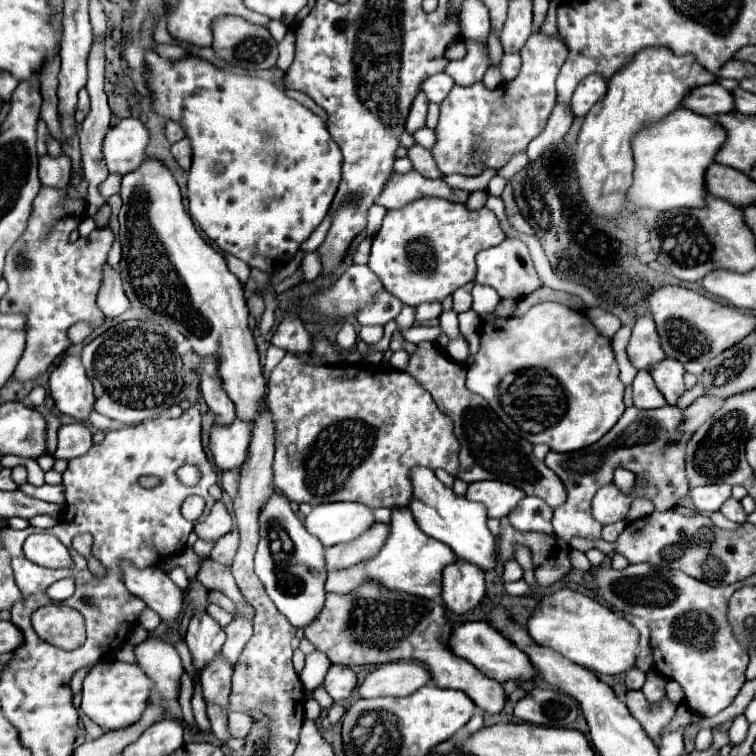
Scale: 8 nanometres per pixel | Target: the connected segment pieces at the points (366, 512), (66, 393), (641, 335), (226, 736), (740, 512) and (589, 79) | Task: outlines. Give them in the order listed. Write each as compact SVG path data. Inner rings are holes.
M360 502L318 504L304 520L310 534L318 536L324 546L350 542L374 524L374 514Z
M64 356L50 374L50 394L56 408L74 420L86 420L92 406L92 382L86 378L80 356Z
M642 316L636 320L632 328L632 338L628 344L628 358L634 368L650 370L654 364L662 362L666 358L660 338L654 326L654 320L650 316Z
M208 706L206 708L208 710L208 718L210 718L210 722L212 722L212 732L214 732L214 736L220 740L220 742L228 742L228 740L232 740L232 736L230 736L230 732L228 732L228 720L226 720L226 714L220 710L220 706Z
M728 498L724 504L722 504L722 508L720 508L720 512L728 518L728 520L732 520L732 522L746 522L746 512L744 512L744 508L742 508L742 504L738 502L738 500L734 500L734 498Z
M590 74L586 76L578 88L572 94L572 112L574 116L586 116L588 110L602 100L602 96L606 94L606 80L600 74Z

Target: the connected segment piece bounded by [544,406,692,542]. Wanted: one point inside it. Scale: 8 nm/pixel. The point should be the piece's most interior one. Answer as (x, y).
(649, 442)

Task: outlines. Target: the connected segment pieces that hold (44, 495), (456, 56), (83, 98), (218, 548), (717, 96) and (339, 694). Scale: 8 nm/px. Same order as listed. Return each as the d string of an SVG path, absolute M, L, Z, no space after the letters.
M24 484L22 486L22 492L30 494L30 496L36 496L40 500L46 500L46 502L56 502L56 504L64 504L64 486L50 486L50 484L44 484L44 486L32 486L32 484Z
M454 40L448 48L446 48L446 58L448 60L460 60L464 56L464 50L466 50L466 44L462 40Z
M82 88L78 94L78 122L84 122L88 112L90 112L90 96L88 96L88 90Z
M234 528L232 532L228 532L226 536L222 536L216 542L214 550L210 552L210 558L216 560L216 562L220 562L220 564L224 564L224 566L230 566L234 554L236 554L236 548L238 548L238 540L240 540L238 528Z
M706 84L690 90L690 94L680 104L686 110L692 110L702 116L718 116L734 110L734 98L728 90L718 84Z
M332 664L324 678L324 686L326 686L328 694L334 698L334 702L340 702L340 700L348 698L350 692L356 688L356 674L346 666Z

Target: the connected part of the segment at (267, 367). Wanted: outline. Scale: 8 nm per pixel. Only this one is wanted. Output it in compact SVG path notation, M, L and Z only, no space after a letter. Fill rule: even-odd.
M270 346L268 348L268 352L266 352L266 362L264 362L264 372L268 374L278 362L280 362L280 358L284 356L284 352L282 350L278 350L278 348L274 348L274 346Z

